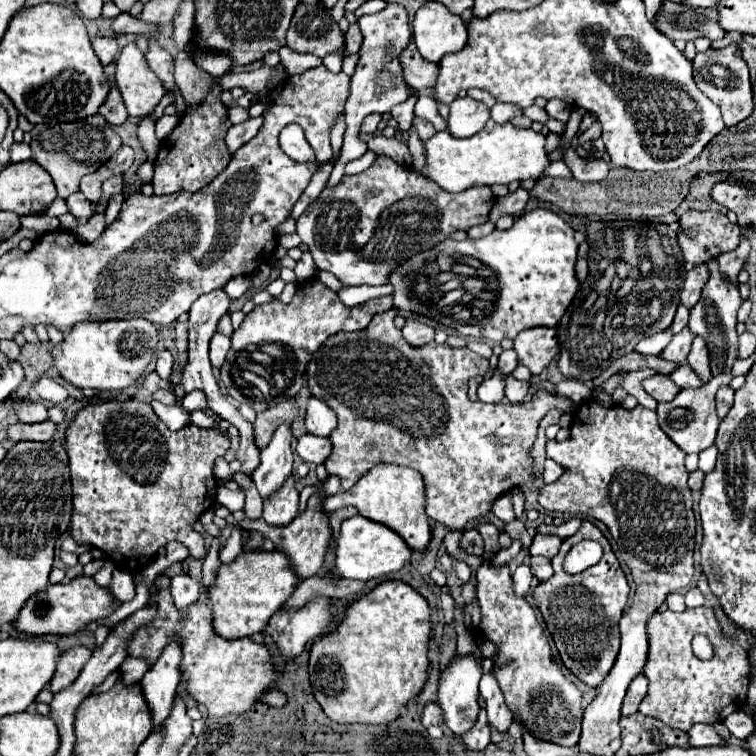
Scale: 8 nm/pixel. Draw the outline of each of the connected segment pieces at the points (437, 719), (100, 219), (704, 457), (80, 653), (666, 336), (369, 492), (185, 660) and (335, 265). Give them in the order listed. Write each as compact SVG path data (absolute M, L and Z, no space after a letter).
M430 703L422 709L422 715L420 715L420 721L422 725L440 725L444 721L442 717L442 711L440 711L440 705L438 703Z
M94 215L90 223L86 225L78 225L74 229L74 235L86 243L92 243L94 239L100 237L100 233L106 229L106 223L104 223L104 215Z
M716 445L704 449L704 451L700 453L700 469L702 469L704 473L712 471L712 467L716 465L716 457L718 457L718 447L716 447Z
M80 645L70 647L70 649L66 649L66 651L62 651L58 655L58 659L56 659L56 673L54 673L52 681L50 681L54 693L64 689L64 687L68 687L68 685L72 685L76 681L78 673L82 671L82 667L90 659L90 655L92 655L92 649L80 647Z
M662 331L662 333L656 333L654 337L648 337L648 339L642 339L638 345L636 345L636 351L638 353L646 353L646 355L660 355L662 349L670 343L672 339L672 331Z
M376 465L370 473L366 473L350 491L336 493L324 501L324 513L330 515L340 507L352 505L358 509L362 517L368 517L376 523L382 523L396 531L412 551L422 551L430 543L430 523L424 511L424 481L420 473L400 465Z
M158 575L156 593L152 599L158 605L158 613L148 625L132 633L126 651L130 657L142 657L148 667L152 667L152 663L156 663L156 657L160 657L160 651L164 651L164 647L176 639L182 647L182 683L186 685L188 695L192 695L196 703L202 703L208 709L210 717L224 717L230 713L240 715L244 711L250 711L260 695L274 685L276 671L270 663L268 649L262 643L250 641L248 637L230 641L216 635L212 631L212 611L202 601L192 603L186 613L180 613L174 607L170 595L170 577Z
M378 157L366 171L346 175L336 187L326 187L320 197L298 219L298 235L308 245L318 269L330 271L342 285L386 285L388 275L410 255L436 247L456 229L470 229L486 223L494 205L490 187L470 187L462 193L442 191L430 179L420 177L412 167L402 167L390 157Z

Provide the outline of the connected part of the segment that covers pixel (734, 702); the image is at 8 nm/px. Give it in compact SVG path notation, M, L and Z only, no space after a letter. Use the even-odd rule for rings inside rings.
M710 607L686 609L682 613L658 611L648 621L650 651L644 667L644 675L650 681L648 693L640 703L640 713L656 717L674 729L688 731L694 723L724 721L730 713L746 705L746 693L750 685L748 653L722 635L722 627ZM694 635L706 635L714 647L710 661L700 661L690 647Z

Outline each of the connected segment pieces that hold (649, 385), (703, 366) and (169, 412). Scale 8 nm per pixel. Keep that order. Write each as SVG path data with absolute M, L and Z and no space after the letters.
M652 375L644 379L642 385L644 385L644 391L656 401L672 401L672 397L676 397L676 393L680 391L680 387L676 387L672 379L666 375Z
M700 337L694 339L686 363L696 371L696 375L700 377L702 383L708 383L708 379L712 379L710 363L708 363L708 347L706 347L704 339L700 339Z
M152 401L150 405L158 413L158 417L168 425L168 429L180 429L182 425L186 425L190 421L190 415L184 407L166 407L156 401Z

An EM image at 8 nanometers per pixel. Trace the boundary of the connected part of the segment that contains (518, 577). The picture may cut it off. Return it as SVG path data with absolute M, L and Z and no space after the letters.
M520 565L520 567L514 571L512 579L514 579L514 591L516 591L518 595L526 595L528 589L530 589L530 581L532 581L532 569L530 569L528 565Z

